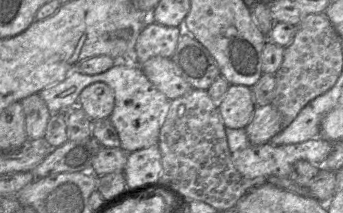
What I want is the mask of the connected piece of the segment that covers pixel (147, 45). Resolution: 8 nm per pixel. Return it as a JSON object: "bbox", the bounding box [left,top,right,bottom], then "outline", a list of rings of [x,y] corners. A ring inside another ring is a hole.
{"bbox":[134,21,180,63],"outline":[[[149,21],[140,32],[135,47],[134,58],[143,63],[151,57],[171,57],[180,36],[178,26],[165,26]]]}

